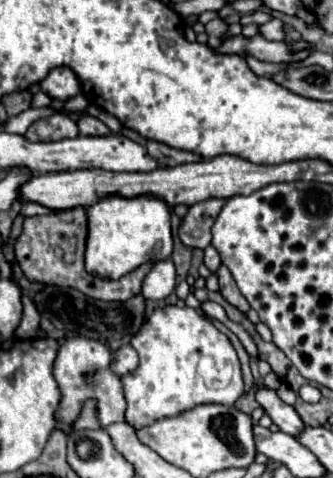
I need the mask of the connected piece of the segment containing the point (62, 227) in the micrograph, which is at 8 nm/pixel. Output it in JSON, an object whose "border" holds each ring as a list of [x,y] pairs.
{"border":[[[84,207],[66,209],[66,211],[60,211],[54,215],[28,217],[28,219],[24,219],[24,231],[16,241],[18,265],[24,271],[24,275],[34,283],[78,289],[92,299],[126,301],[128,297],[134,297],[136,293],[140,293],[142,281],[154,263],[152,261],[144,263],[144,265],[140,265],[140,269],[134,269],[132,273],[128,273],[116,281],[98,279],[84,269],[86,237],[88,237],[88,221],[86,221],[86,209]]]}

